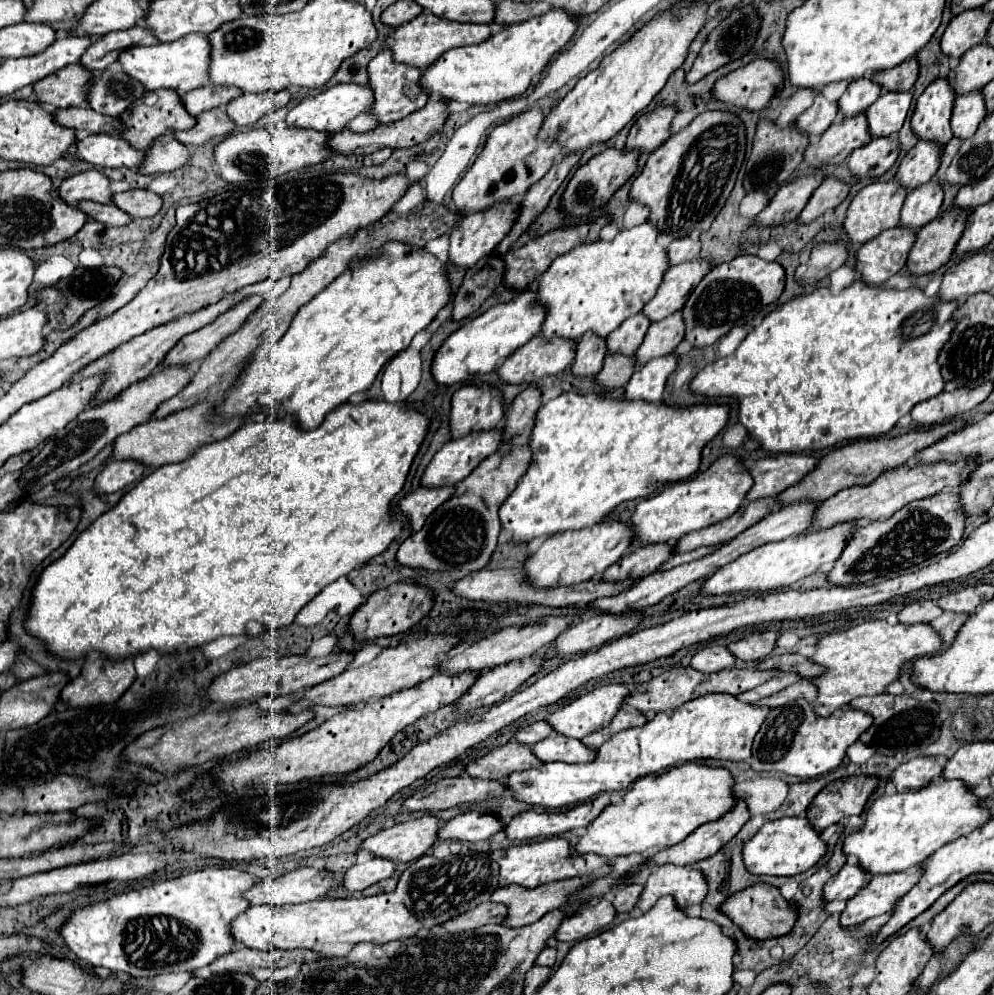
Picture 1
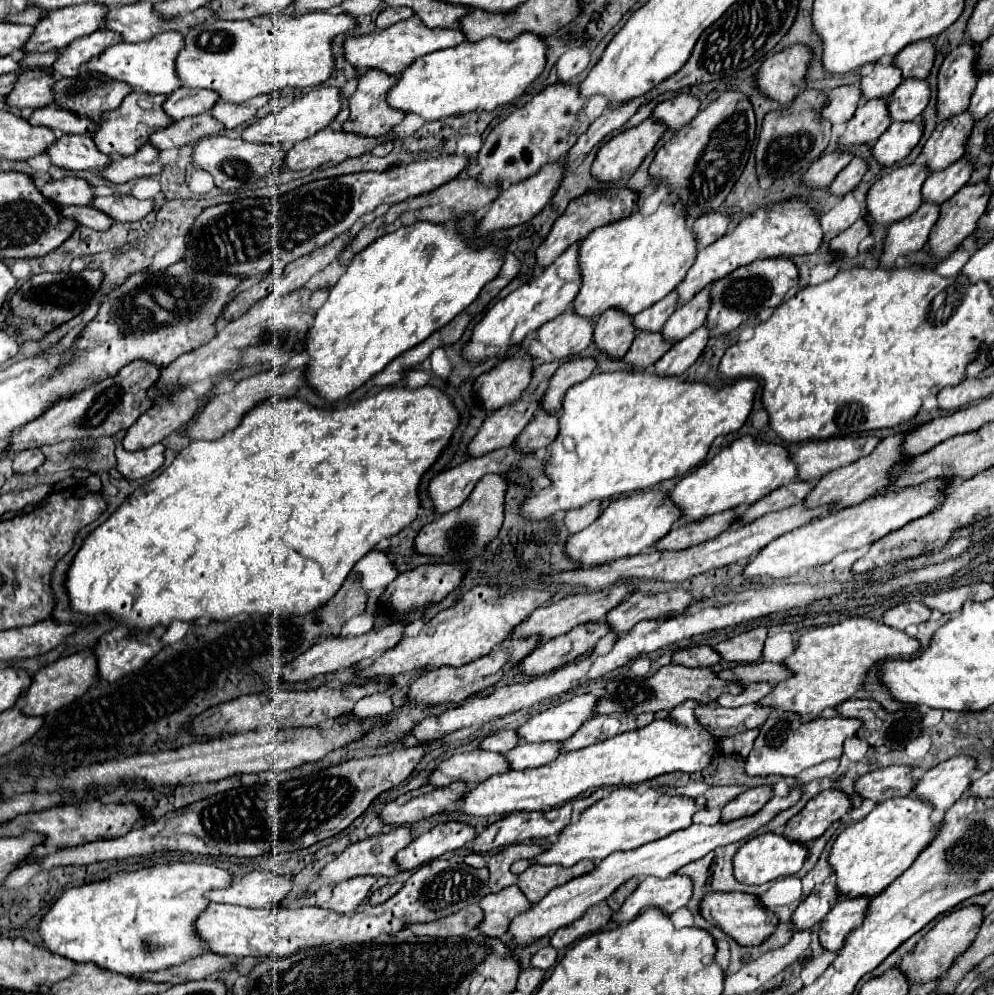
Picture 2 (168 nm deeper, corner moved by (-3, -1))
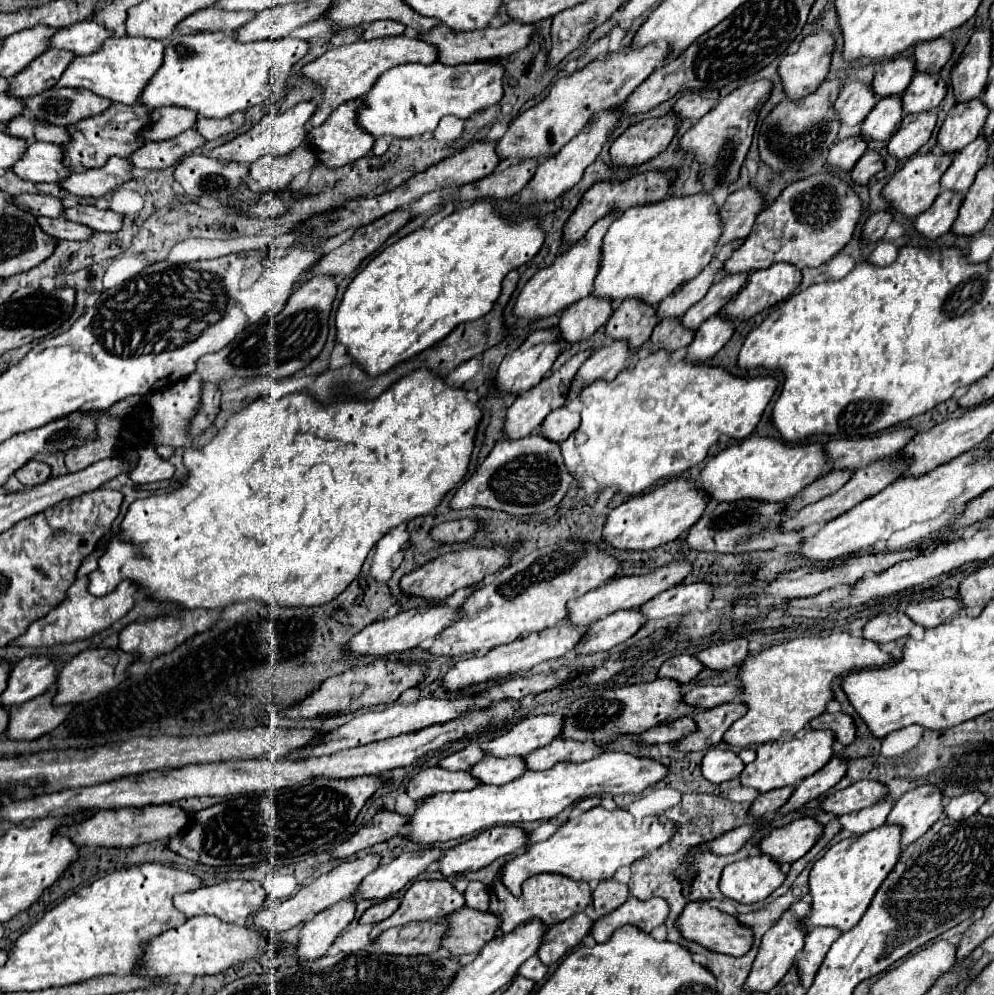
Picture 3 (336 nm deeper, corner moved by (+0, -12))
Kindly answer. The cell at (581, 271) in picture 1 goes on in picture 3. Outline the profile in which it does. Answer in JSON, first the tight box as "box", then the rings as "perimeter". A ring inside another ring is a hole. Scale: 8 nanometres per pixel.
{"box":[593,193,721,305],"perimeter":[[[709,193],[667,197],[657,203],[627,209],[611,223],[603,237],[593,295],[619,301],[633,297],[641,303],[657,305],[709,265],[719,235],[721,221]]]}

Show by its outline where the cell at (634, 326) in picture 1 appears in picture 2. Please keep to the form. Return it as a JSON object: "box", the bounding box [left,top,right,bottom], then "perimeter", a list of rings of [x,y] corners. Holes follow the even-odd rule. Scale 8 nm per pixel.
{"box":[634,292,678,332],"perimeter":[[[670,292],[666,298],[662,298],[660,302],[652,304],[652,308],[646,308],[644,312],[634,316],[634,324],[636,330],[650,330],[650,332],[658,332],[666,320],[672,316],[672,312],[678,308],[678,292]]]}

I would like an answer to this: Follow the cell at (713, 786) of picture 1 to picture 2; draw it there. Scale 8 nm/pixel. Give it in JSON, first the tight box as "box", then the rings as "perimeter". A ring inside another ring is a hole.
{"box":[512,788,700,874],"perimeter":[[[616,788],[610,796],[598,800],[590,808],[586,808],[576,822],[570,822],[560,834],[558,840],[552,842],[542,854],[534,860],[520,860],[512,864],[514,874],[522,874],[530,864],[560,864],[560,866],[574,866],[580,860],[600,862],[612,852],[628,852],[648,842],[660,840],[676,830],[684,830],[692,824],[692,816],[700,810],[694,798],[684,796],[666,796],[656,788],[646,792],[636,792],[632,788]]]}

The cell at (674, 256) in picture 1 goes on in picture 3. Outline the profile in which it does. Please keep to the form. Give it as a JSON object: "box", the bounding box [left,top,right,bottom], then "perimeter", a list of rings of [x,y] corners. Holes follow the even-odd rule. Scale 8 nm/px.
{"box":[717,187,763,249],"perimeter":[[[753,187],[739,189],[727,197],[727,201],[719,207],[721,217],[721,237],[717,241],[717,249],[727,243],[741,241],[749,235],[755,215],[763,211],[763,199]]]}

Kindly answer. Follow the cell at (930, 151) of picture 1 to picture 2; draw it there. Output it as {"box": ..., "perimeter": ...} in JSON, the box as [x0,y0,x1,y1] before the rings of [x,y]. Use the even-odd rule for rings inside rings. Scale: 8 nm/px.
{"box":[922,110,976,172],"perimeter":[[[968,110],[952,116],[952,120],[940,120],[922,150],[926,154],[926,166],[934,172],[964,156],[964,144],[968,142],[974,124],[976,118]]]}

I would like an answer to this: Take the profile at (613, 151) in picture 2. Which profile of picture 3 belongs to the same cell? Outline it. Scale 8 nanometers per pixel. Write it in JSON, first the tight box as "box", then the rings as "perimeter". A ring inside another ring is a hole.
{"box":[609,113,677,167],"perimeter":[[[669,113],[659,119],[647,119],[631,125],[613,141],[609,149],[609,167],[639,167],[665,151],[675,135],[675,121],[677,117]]]}

